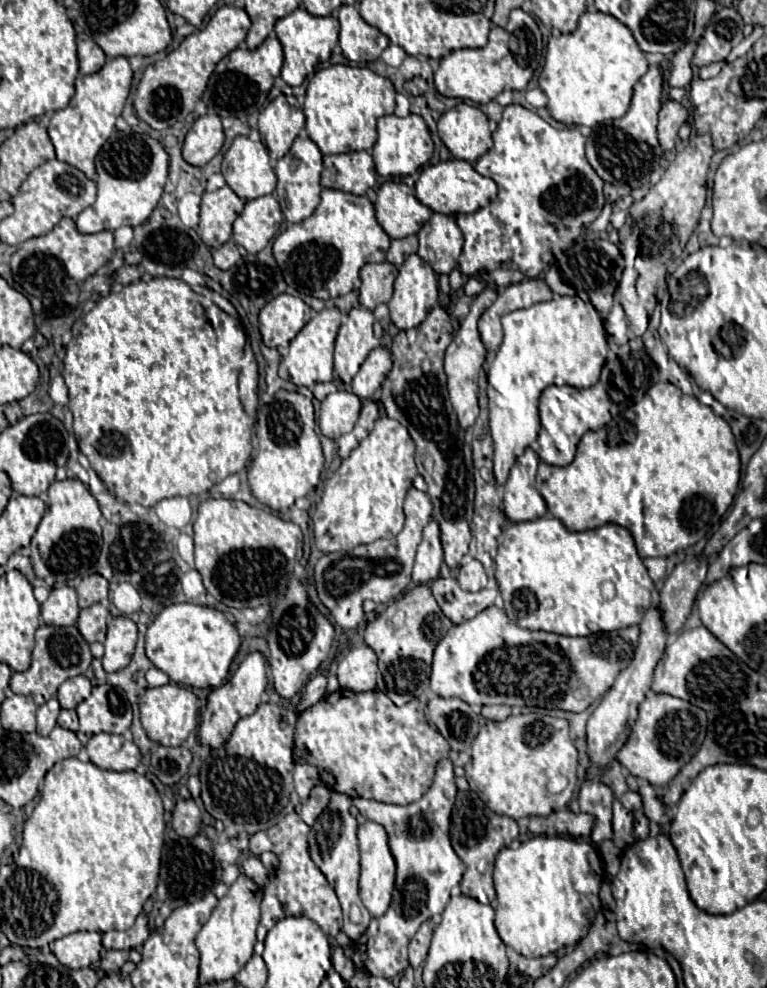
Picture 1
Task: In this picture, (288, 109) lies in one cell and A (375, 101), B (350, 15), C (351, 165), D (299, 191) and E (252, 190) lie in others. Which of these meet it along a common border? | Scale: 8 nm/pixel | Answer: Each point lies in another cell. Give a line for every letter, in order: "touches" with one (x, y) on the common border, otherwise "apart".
A: touches (304, 117)
B: apart
C: apart
D: touches (288, 150)
E: touches (266, 149)

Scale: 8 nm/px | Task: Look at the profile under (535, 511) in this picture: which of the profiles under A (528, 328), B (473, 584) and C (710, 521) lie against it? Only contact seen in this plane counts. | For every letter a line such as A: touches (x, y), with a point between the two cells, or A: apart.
A: touches (514, 462)
B: apart
C: touches (536, 486)

